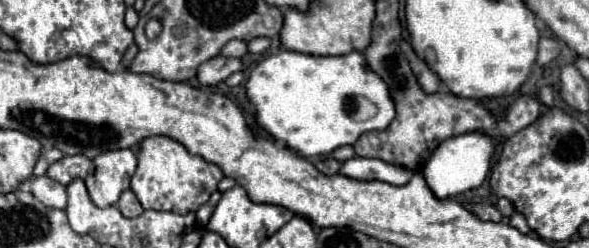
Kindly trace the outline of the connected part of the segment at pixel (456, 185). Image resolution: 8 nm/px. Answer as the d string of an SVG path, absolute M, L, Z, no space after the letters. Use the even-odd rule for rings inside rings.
M479 131L459 135L459 137L453 137L451 141L443 141L433 151L431 159L427 161L427 165L423 169L423 175L425 175L425 181L429 183L429 189L433 191L433 195L437 195L437 199L449 199L449 197L469 191L469 189L479 187L489 173L491 157L493 157L493 139L491 137L487 137Z

